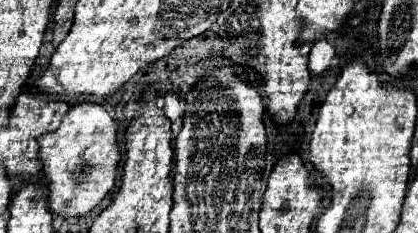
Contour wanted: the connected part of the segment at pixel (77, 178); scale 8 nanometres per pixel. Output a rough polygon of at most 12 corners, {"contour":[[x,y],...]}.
{"contour":[[95,101],[39,137],[49,209],[89,213],[113,189],[117,123]]}

